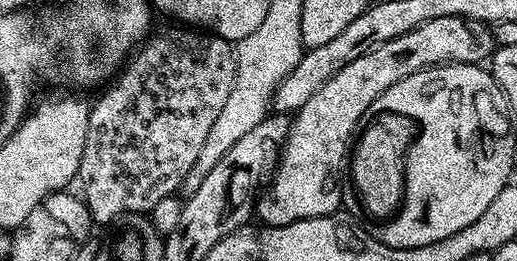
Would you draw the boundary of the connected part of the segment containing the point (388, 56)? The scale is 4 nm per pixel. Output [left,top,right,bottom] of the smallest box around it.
[260,17,482,227]

